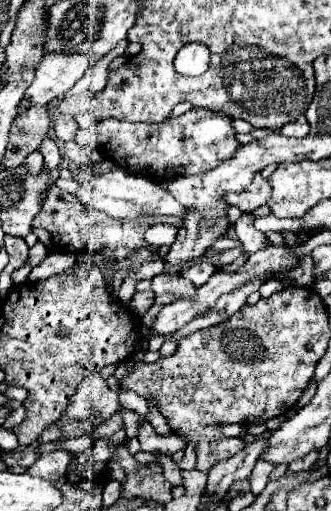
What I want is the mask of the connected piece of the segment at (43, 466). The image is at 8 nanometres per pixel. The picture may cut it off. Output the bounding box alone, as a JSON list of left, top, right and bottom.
[26,449,72,481]

